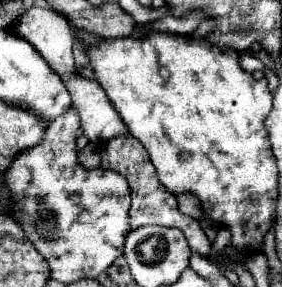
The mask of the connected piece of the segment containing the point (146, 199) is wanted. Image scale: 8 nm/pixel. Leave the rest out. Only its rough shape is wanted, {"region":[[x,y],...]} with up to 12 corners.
{"region":[[132,133],[98,147],[102,169],[130,185],[130,231],[178,227],[192,253],[210,255],[196,219],[176,197]]}

